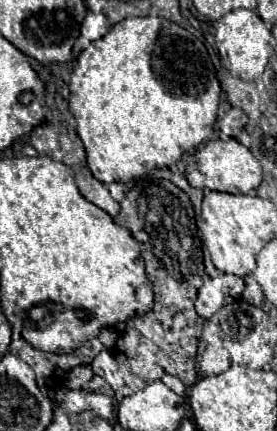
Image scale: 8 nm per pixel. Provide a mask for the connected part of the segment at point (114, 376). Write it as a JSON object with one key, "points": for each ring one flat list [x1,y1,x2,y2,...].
{"points":[[101,351,93,361,91,361,91,369,95,375,103,377,113,391,121,389,125,383,123,383,123,371,119,369,115,357,109,353,109,351]]}

